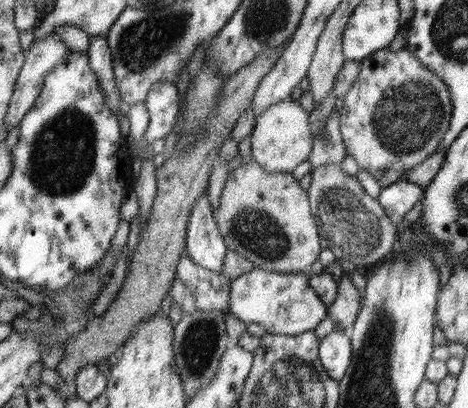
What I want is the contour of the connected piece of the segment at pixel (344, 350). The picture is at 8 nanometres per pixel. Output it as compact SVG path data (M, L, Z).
M335 331L321 339L320 358L329 377L341 381L352 363L354 348L348 331Z

